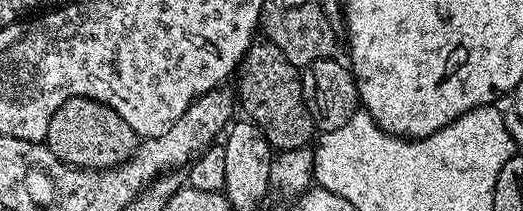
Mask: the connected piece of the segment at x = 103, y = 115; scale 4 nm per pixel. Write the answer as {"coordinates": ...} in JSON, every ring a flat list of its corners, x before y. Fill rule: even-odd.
{"coordinates":[[74,97,68,99,54,117,50,117,50,129,46,145,64,163,82,167,89,171,107,171,120,163,126,163,136,152,138,136,114,109,96,99]]}

